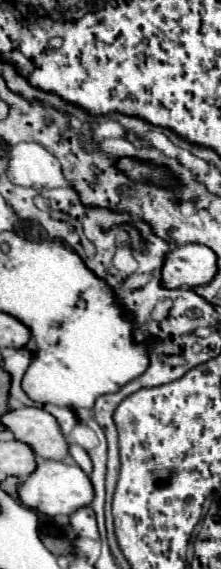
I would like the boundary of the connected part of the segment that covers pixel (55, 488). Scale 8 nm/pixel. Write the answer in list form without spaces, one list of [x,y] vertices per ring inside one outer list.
[[[71,456],[65,460],[44,460],[38,458],[36,470],[18,484],[18,498],[24,506],[42,512],[46,516],[68,516],[74,510],[88,506],[92,502],[92,484],[90,478],[82,472]]]

